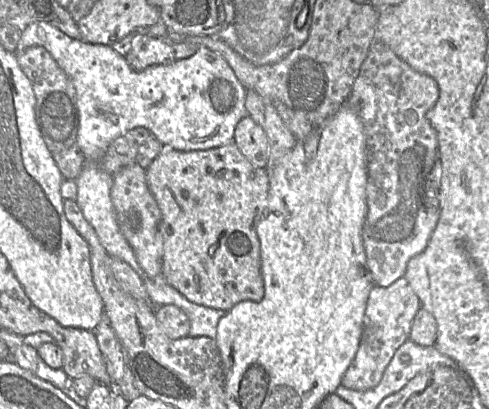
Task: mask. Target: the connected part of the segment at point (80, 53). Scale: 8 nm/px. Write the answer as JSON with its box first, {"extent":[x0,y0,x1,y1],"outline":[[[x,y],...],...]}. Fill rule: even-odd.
{"extent":[16,22,247,340],"outline":[[[47,22],[30,24],[22,33],[16,52],[22,52],[32,46],[45,48],[69,77],[75,88],[78,111],[78,131],[75,144],[86,160],[81,173],[74,180],[77,186],[75,202],[86,221],[95,230],[100,244],[109,256],[123,260],[140,276],[152,305],[156,307],[175,305],[188,316],[190,330],[187,336],[207,336],[215,340],[218,322],[225,311],[192,303],[170,286],[163,276],[151,279],[145,274],[138,264],[132,248],[119,230],[116,212],[110,197],[112,176],[101,170],[98,163],[116,138],[136,127],[143,127],[150,131],[162,146],[183,152],[208,150],[234,142],[236,125],[247,115],[245,106],[247,90],[225,59],[205,46],[199,46],[196,53],[189,58],[171,64],[150,66],[140,72],[132,70],[126,58],[119,55],[110,46],[89,44],[73,39]]]}

